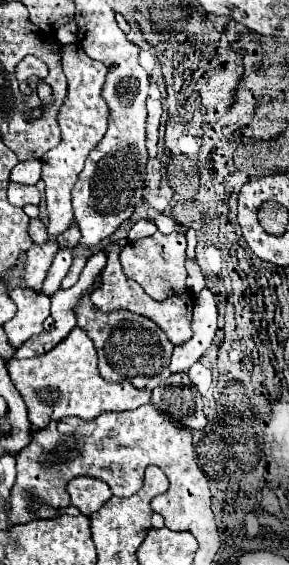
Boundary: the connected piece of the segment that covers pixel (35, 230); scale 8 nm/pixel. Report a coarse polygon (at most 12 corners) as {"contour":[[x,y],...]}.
{"contour":[[39,218],[29,224],[29,236],[35,244],[43,244],[47,228]]}

